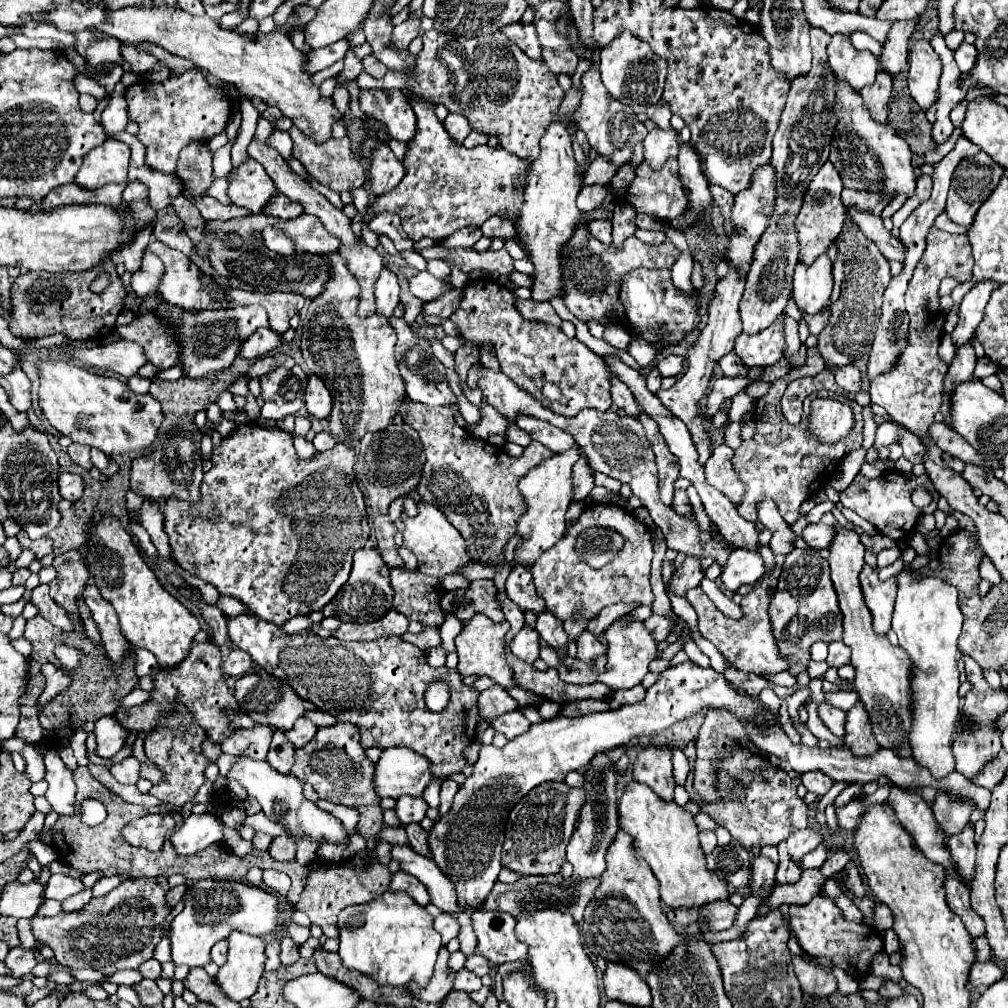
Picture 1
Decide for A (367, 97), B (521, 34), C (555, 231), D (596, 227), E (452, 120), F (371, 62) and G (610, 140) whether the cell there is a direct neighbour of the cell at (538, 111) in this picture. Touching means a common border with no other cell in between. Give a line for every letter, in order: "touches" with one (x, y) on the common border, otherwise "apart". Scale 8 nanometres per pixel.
A: touches (381, 89)
B: touches (519, 48)
C: touches (546, 128)
D: apart
E: touches (464, 117)
F: touches (372, 75)
G: apart

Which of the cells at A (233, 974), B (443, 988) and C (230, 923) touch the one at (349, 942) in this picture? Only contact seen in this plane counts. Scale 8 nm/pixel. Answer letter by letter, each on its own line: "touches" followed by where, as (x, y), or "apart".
A: apart
B: touches (431, 975)
C: apart

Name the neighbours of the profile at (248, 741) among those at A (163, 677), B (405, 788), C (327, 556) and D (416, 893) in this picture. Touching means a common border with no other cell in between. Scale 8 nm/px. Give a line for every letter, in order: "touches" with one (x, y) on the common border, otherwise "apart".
A: touches (229, 735)
B: apart
C: apart
D: apart

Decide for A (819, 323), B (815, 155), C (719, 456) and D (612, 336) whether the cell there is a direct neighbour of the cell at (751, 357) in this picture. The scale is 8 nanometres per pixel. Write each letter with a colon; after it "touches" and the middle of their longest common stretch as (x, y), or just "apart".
A: apart
B: touches (761, 329)
C: apart
D: apart

